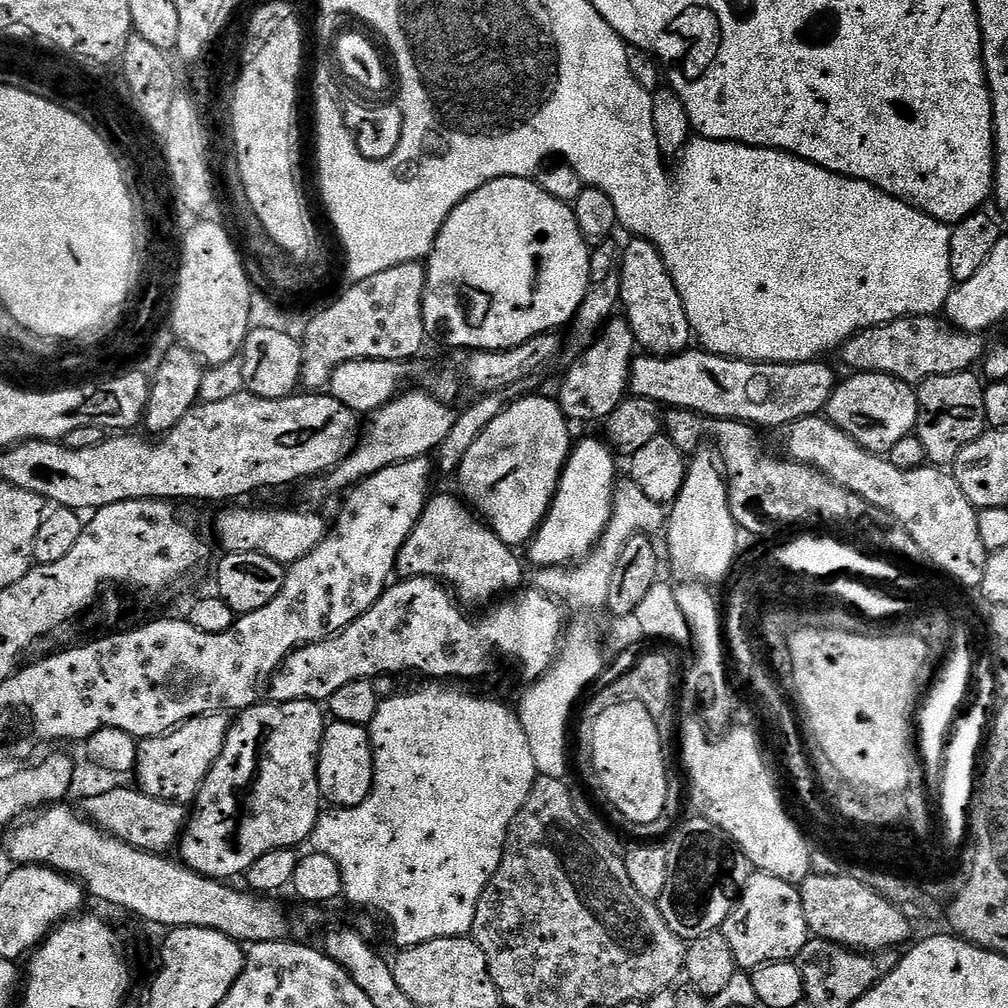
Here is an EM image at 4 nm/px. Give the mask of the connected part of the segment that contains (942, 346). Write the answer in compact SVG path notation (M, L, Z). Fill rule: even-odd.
M939 315L903 316L901 320L895 320L889 324L879 324L873 328L861 328L856 335L852 336L843 344L843 346L839 349L838 356L841 356L841 358L844 359L844 364L846 367L852 368L848 370L851 370L853 373L873 372L874 374L886 374L887 376L892 376L895 380L901 380L903 384L918 386L926 378L934 378L935 376L941 376L942 374L954 374L955 372L967 372L975 369L984 358L986 351L986 343L984 344L984 339L985 337L979 332L964 332L960 328L953 328L952 325L948 323L947 319L941 318Z

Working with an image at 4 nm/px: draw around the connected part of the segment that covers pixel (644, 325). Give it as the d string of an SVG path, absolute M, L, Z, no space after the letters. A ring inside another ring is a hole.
M643 238L629 239L629 244L622 248L622 255L618 260L618 275L620 278L620 302L623 315L634 330L637 345L645 353L653 356L676 356L680 352L689 351L694 333L690 322L686 318L686 310L682 306L682 298L678 294L678 286L674 286L674 278L658 250Z

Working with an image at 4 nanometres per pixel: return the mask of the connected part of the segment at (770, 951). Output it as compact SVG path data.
M753 871L744 884L743 892L732 905L732 912L726 918L722 931L741 969L755 970L779 960L795 961L802 946L806 946L810 939L799 887L765 872Z

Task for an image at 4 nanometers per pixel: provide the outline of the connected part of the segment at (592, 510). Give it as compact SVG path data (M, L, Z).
M600 438L584 440L569 451L548 517L526 545L527 559L532 559L537 569L571 566L595 548L612 517L612 495L618 483L615 459L612 449Z

